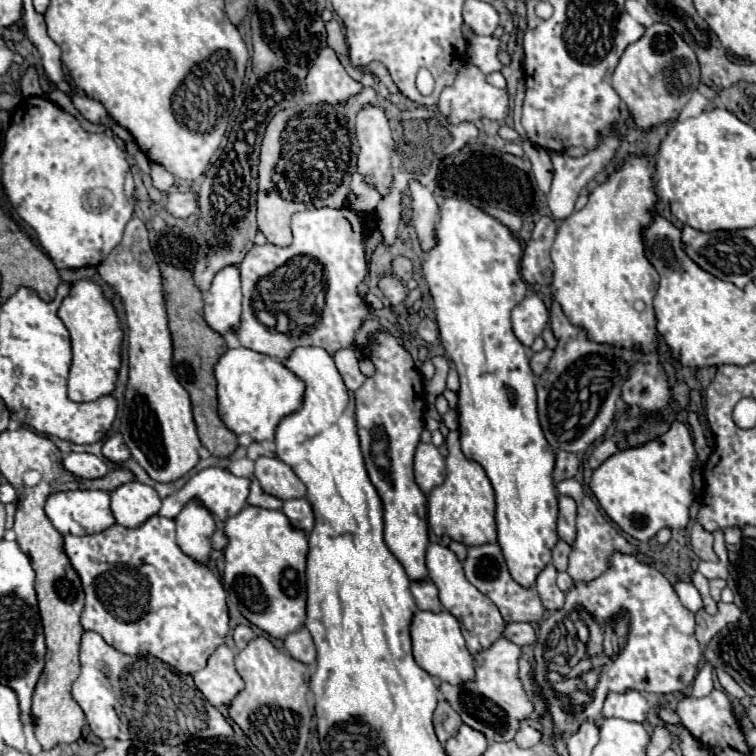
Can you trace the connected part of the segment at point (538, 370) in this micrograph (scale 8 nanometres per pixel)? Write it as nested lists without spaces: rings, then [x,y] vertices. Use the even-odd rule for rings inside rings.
[[[543,349],[543,351],[531,355],[531,369],[535,375],[543,375],[543,371],[547,369],[547,363],[551,361],[551,355],[553,355],[551,349]]]

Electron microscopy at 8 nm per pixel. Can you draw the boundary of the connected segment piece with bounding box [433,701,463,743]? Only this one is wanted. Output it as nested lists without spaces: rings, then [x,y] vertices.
[[[439,701],[437,705],[437,711],[433,715],[433,725],[435,725],[435,733],[439,737],[441,743],[445,743],[453,733],[445,731],[445,727],[455,727],[455,733],[459,731],[459,727],[463,725],[461,717],[451,709],[451,705],[447,701]]]

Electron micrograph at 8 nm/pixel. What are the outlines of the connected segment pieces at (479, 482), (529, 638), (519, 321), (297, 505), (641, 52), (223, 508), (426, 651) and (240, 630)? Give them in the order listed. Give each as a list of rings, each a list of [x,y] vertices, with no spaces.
[[[449,431],[445,437],[449,447],[447,455],[447,477],[441,487],[435,487],[429,495],[429,525],[437,537],[447,535],[453,541],[459,541],[467,547],[495,543],[495,495],[491,481],[487,479],[483,467],[475,461],[469,461],[459,447],[459,431]]]
[[[509,623],[505,627],[505,633],[503,633],[509,641],[517,643],[517,645],[529,645],[529,643],[535,643],[537,641],[537,633],[533,629],[531,623]]]
[[[527,295],[511,313],[511,327],[515,337],[531,347],[535,337],[539,337],[549,321],[549,311],[537,295]]]
[[[301,497],[301,499],[287,499],[285,505],[283,505],[283,513],[289,517],[293,527],[299,527],[299,529],[303,529],[307,533],[315,525],[313,509],[311,509],[311,505],[309,505],[309,501],[305,497]]]
[[[653,23],[651,27],[645,29],[645,35],[639,41],[631,43],[623,51],[623,55],[621,55],[621,59],[619,59],[617,67],[615,67],[615,73],[613,73],[613,87],[619,93],[619,97],[627,103],[629,111],[633,113],[633,119],[635,119],[637,127],[649,129],[649,127],[653,127],[657,123],[679,117],[683,105],[677,105],[667,97],[657,97],[653,93],[651,85],[653,85],[653,77],[655,77],[657,71],[663,71],[663,69],[667,69],[667,67],[683,61],[683,59],[687,59],[687,71],[693,73],[693,91],[695,91],[697,85],[699,85],[697,57],[695,57],[693,49],[683,41],[683,37],[677,35],[673,31],[673,27],[669,27],[667,23]]]
[[[207,467],[199,473],[195,473],[185,485],[183,489],[179,489],[177,493],[169,495],[163,499],[163,507],[159,511],[161,517],[167,519],[175,519],[179,515],[179,511],[189,503],[189,501],[199,501],[213,517],[217,517],[217,521],[225,521],[231,515],[237,515],[245,505],[247,505],[247,495],[249,495],[249,479],[245,477],[235,477],[231,471],[221,469],[221,467]]]
[[[417,611],[411,623],[411,641],[413,641],[413,655],[417,665],[425,669],[431,677],[451,685],[461,685],[465,681],[475,679],[473,655],[465,645],[465,637],[461,635],[459,621],[449,611],[441,611],[441,613]]]
[[[237,625],[233,629],[233,639],[235,639],[237,649],[243,649],[243,647],[247,647],[247,643],[251,639],[255,639],[255,633],[253,633],[253,629],[249,625]]]

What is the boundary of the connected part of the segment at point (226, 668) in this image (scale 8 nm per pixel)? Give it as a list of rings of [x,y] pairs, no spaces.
[[[219,645],[207,659],[207,665],[193,675],[197,689],[215,707],[229,705],[243,689],[243,679],[233,667],[233,657],[235,655],[227,645]]]

